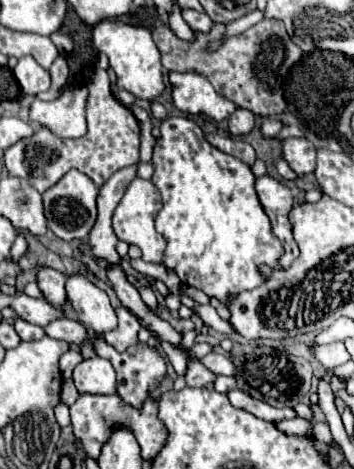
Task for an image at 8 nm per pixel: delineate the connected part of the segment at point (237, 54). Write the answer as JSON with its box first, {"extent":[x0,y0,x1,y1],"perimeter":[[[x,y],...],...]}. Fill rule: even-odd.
{"extent":[153,18,303,116],"perimeter":[[[263,18],[249,30],[245,30],[239,36],[227,36],[225,24],[213,24],[213,28],[207,34],[195,32],[195,40],[181,40],[169,26],[157,24],[153,28],[153,40],[161,52],[163,66],[167,70],[175,72],[199,72],[209,78],[213,88],[223,94],[227,100],[235,102],[239,108],[247,108],[253,114],[259,116],[273,116],[279,114],[287,108],[287,102],[283,98],[283,78],[289,72],[289,68],[299,62],[303,56],[301,48],[291,42],[283,22]],[[221,40],[223,44],[215,50],[209,52],[207,46],[209,42]]]}

